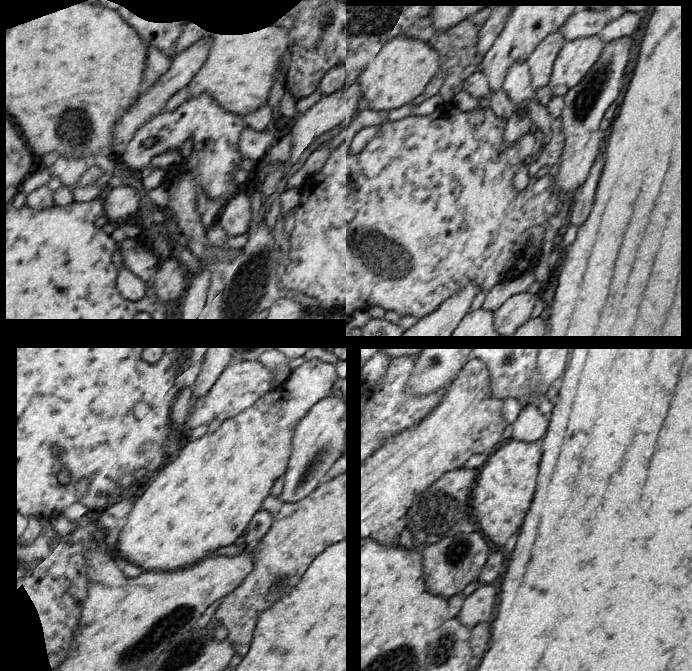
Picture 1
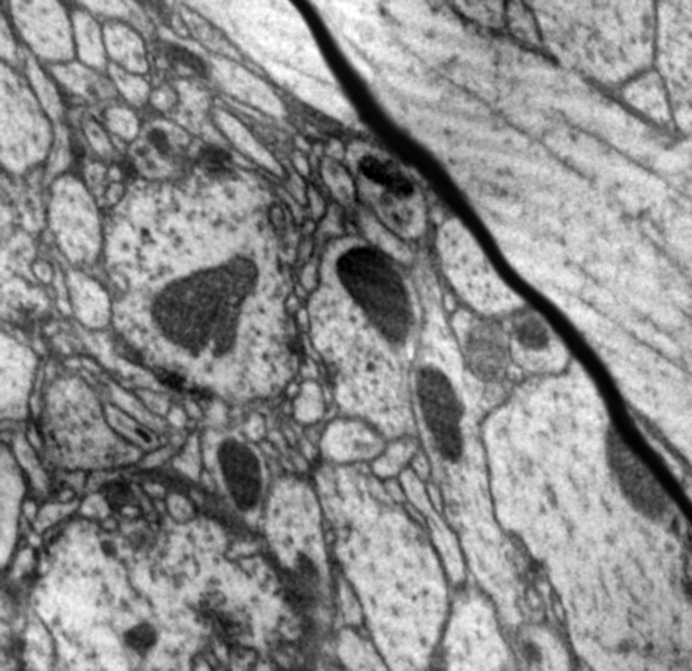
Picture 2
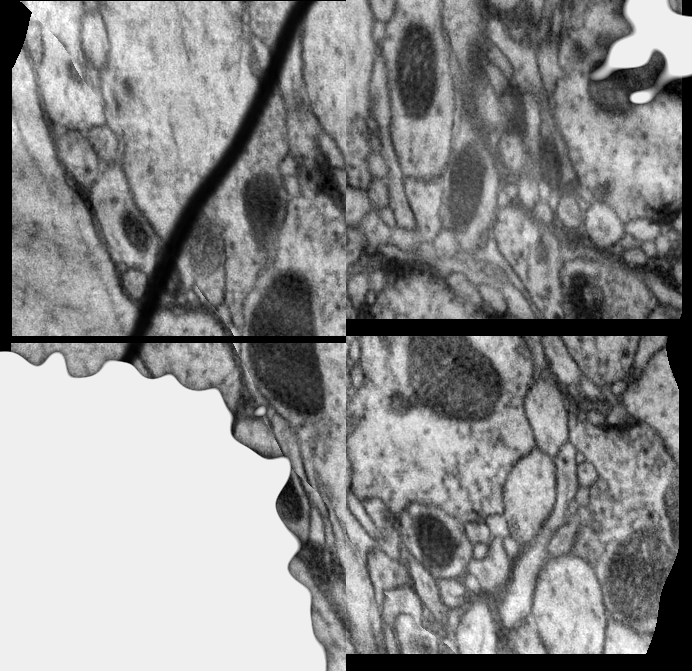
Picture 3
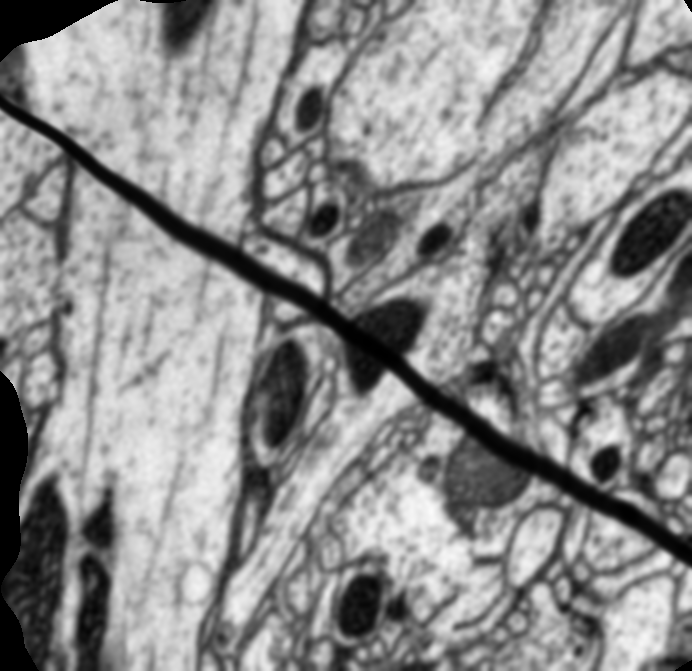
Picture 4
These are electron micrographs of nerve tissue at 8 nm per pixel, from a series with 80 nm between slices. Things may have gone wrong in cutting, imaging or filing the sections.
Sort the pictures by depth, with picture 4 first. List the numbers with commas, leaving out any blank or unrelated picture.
4, 3, 2, 1

